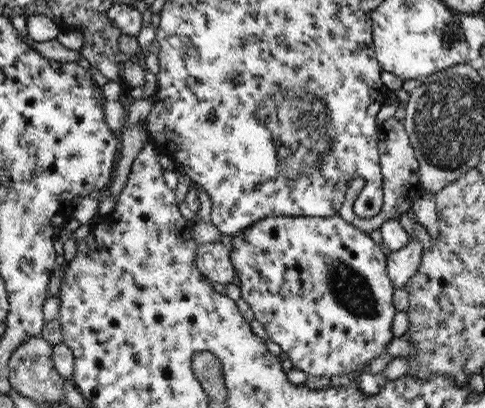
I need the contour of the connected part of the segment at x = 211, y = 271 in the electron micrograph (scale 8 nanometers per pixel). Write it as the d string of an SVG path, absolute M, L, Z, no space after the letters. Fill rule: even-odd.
M221 242L199 246L199 270L211 278L211 282L228 285L235 275L230 252Z

